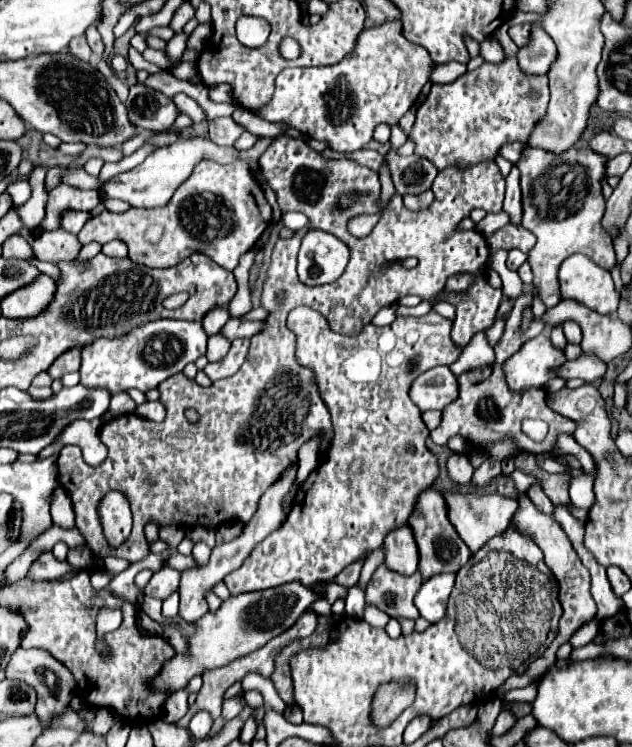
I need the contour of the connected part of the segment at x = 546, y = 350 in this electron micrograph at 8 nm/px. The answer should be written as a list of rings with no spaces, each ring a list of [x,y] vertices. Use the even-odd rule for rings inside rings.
[[[539,334],[527,340],[519,352],[503,362],[505,382],[511,392],[523,394],[531,388],[541,388],[553,378],[553,368],[565,362],[565,354],[551,346],[549,334]]]

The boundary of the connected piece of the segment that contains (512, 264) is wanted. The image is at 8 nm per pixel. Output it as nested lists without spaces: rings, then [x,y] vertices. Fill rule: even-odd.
[[[509,250],[507,268],[509,268],[509,270],[517,270],[525,260],[527,260],[527,254],[523,254],[521,250]]]

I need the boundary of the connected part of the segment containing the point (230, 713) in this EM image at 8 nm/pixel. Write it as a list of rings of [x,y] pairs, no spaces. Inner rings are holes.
[[[239,694],[239,696],[233,696],[231,700],[225,700],[223,702],[223,718],[227,718],[227,720],[231,720],[231,718],[235,718],[235,716],[239,716],[239,712],[243,710],[243,704],[245,700],[243,700],[243,696]]]

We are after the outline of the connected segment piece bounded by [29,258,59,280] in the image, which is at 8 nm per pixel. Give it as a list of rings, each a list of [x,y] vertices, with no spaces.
[[[31,258],[29,262],[31,262],[35,268],[39,268],[41,272],[45,272],[45,274],[53,276],[53,280],[59,276],[59,268],[57,268],[53,262],[41,262],[41,260],[37,260],[37,258]]]

